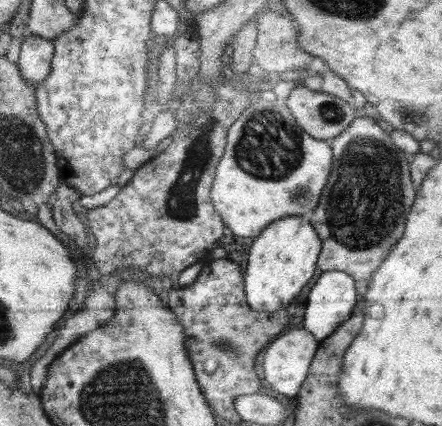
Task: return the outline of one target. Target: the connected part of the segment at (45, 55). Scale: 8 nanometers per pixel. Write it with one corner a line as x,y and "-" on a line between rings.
30,33
21,44
17,62
21,76
35,85
44,81
51,70
53,53
53,40

